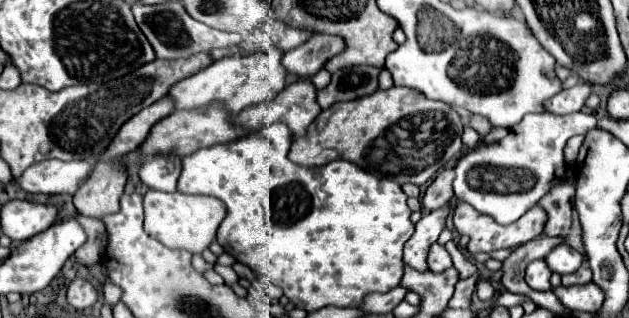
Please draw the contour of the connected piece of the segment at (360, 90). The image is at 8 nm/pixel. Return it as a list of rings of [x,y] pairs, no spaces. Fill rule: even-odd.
[[[343,67],[333,73],[331,83],[317,91],[321,109],[329,109],[337,101],[353,101],[377,91],[379,69],[373,67]]]

